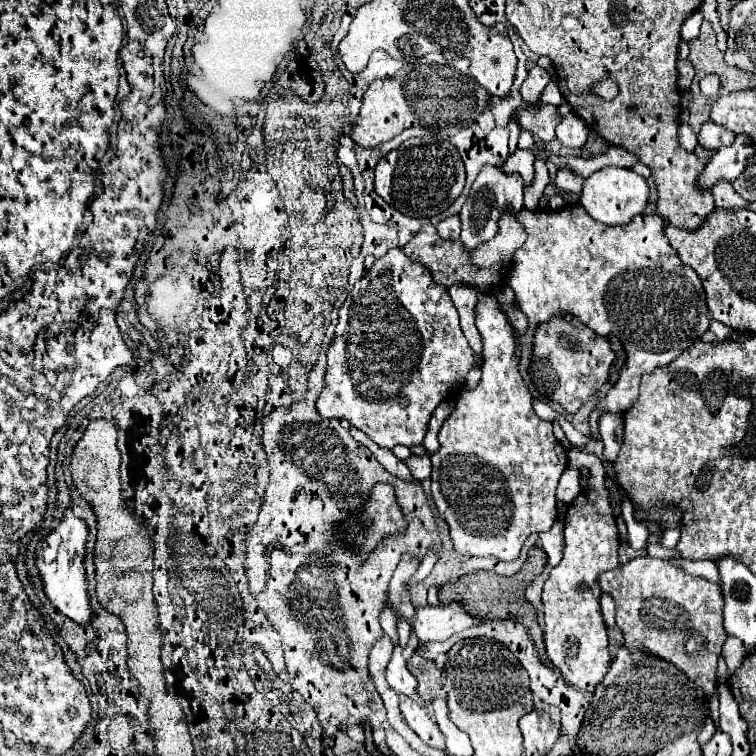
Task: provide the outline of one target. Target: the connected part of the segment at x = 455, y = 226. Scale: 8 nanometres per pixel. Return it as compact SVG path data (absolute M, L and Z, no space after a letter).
M452 215L452 217L446 217L444 221L440 221L436 225L436 231L442 239L458 239L460 235L460 219L458 215Z

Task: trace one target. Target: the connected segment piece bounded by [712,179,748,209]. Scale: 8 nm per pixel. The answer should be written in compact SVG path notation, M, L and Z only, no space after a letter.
M724 179L720 183L716 183L716 187L712 187L712 195L716 201L716 207L720 209L736 209L736 207L748 207L748 203L744 203L744 199L740 199L740 195L732 189L730 183L726 183Z

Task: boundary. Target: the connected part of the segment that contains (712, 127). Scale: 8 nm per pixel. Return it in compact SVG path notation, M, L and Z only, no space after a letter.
M706 121L700 127L700 133L698 133L696 139L704 149L714 149L716 151L722 145L730 145L734 141L734 133L724 129L722 125L716 125L714 121Z

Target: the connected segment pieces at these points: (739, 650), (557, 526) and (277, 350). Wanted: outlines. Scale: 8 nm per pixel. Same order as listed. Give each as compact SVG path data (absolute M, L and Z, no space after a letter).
M729 636L726 639L721 654L724 655L730 674L734 673L742 665L742 661L746 657L742 641L733 636Z
M556 521L552 529L540 533L540 547L546 551L548 563L558 563L562 559L562 547L564 547L562 521Z
M276 345L276 347L272 349L272 361L274 361L276 365L280 365L280 367L290 365L290 361L292 361L290 349L286 349L286 347L282 347L282 345Z

